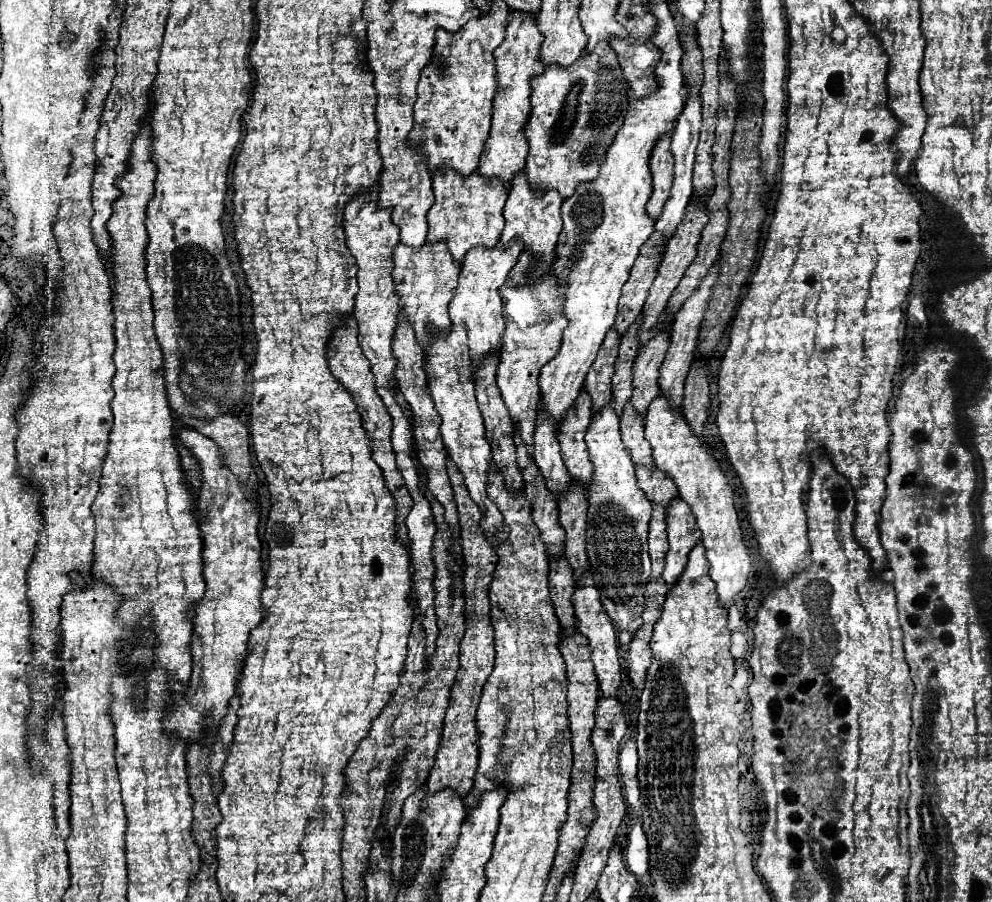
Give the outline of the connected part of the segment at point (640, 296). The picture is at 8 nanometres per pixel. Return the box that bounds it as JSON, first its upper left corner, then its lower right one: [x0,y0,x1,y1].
[613,233,661,337]

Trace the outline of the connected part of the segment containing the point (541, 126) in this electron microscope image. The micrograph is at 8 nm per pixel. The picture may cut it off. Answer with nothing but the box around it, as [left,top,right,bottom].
[525,41,629,199]

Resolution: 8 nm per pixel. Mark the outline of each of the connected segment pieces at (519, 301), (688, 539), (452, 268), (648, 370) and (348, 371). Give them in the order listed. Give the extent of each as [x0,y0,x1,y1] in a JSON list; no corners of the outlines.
[[497,254,567,457],[663,499,701,589],[393,243,461,351],[631,333,669,417],[329,317,411,539]]

